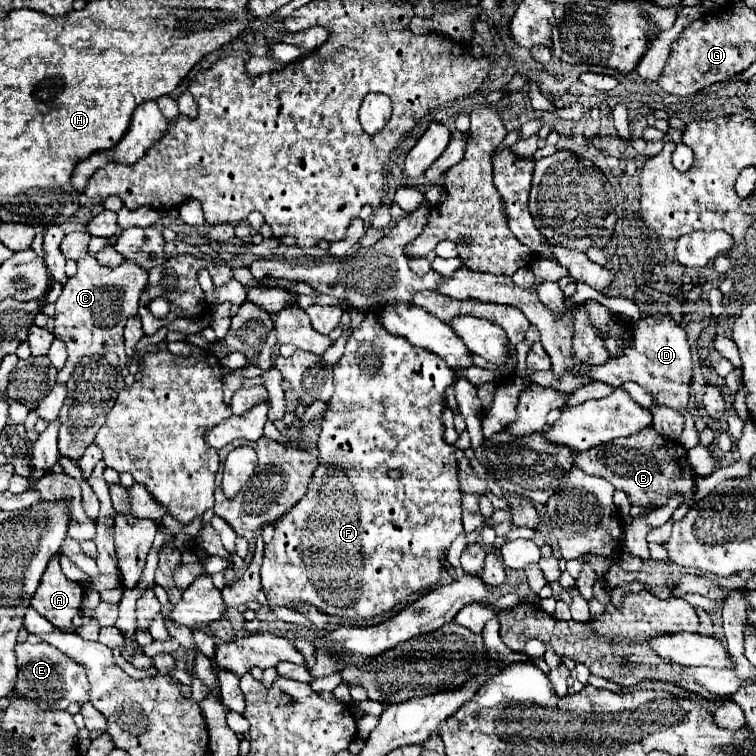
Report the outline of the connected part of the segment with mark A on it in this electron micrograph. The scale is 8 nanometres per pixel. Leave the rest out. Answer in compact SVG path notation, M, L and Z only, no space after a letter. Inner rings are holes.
M58 556L48 562L48 570L40 580L40 590L32 596L32 608L52 622L56 628L68 632L72 630L72 618L80 612L84 600L84 586L68 580L62 574Z

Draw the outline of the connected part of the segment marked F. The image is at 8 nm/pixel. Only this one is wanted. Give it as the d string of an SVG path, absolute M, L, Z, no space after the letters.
M370 312L362 320L360 328L348 338L346 350L340 358L340 362L334 366L334 394L328 402L328 410L320 424L320 438L318 438L318 468L312 474L308 492L304 498L292 506L278 522L276 532L270 544L264 546L264 562L260 568L262 576L262 588L266 592L270 608L276 606L290 606L294 602L310 602L324 614L332 614L338 618L374 618L384 614L386 610L394 608L398 602L404 600L404 596L410 596L420 590L428 590L438 584L440 574L446 570L446 552L450 544L456 540L456 536L464 530L462 528L462 512L460 512L460 484L458 484L458 466L454 456L454 446L444 442L444 424L442 424L442 412L448 408L444 402L446 388L456 382L456 372L440 358L438 354L432 354L424 348L412 346L406 338L388 334L384 330L384 324L380 322L380 316Z

